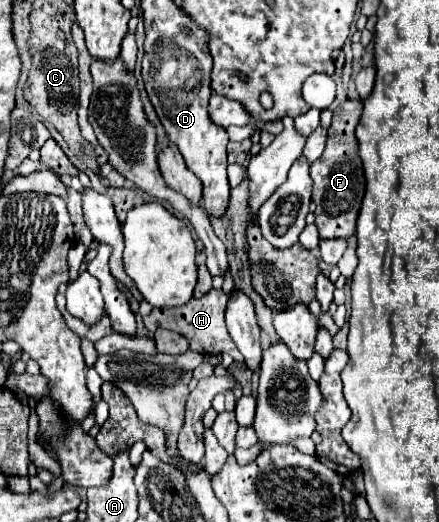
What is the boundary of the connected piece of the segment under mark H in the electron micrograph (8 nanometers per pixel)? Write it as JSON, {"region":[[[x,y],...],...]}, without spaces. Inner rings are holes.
{"region":[[[211,290],[207,292],[201,300],[191,298],[187,304],[183,304],[181,308],[153,308],[153,312],[149,316],[143,318],[145,326],[149,332],[155,332],[157,328],[165,328],[165,330],[175,330],[177,334],[185,336],[191,350],[203,354],[203,356],[213,356],[213,354],[229,354],[233,358],[233,362],[243,364],[243,356],[239,354],[239,350],[235,348],[227,328],[225,328],[225,320],[223,320],[223,312],[225,312],[225,304],[227,304],[227,294],[223,290]]]}

